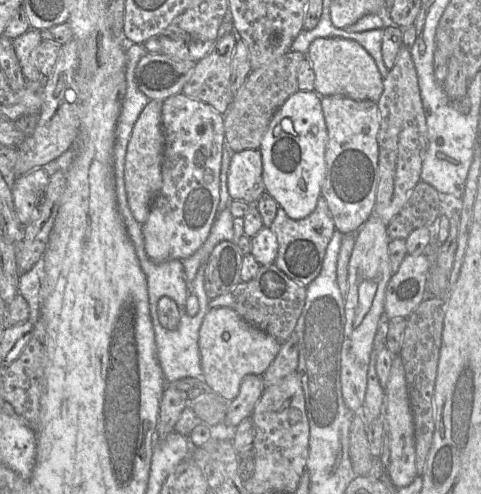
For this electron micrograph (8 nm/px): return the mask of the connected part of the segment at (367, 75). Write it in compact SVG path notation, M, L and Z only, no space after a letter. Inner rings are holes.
M316 38L306 54L315 73L314 91L321 97L347 96L359 101L377 102L383 80L372 56L357 42L345 38Z

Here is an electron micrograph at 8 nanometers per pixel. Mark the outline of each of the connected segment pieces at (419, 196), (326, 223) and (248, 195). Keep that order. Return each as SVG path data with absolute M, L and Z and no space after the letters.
M419 181L400 212L388 224L388 237L405 240L415 229L431 228L439 216L440 193L430 184Z
M320 196L314 211L301 220L289 218L284 209L279 206L269 228L278 241L278 253L273 264L290 279L307 287L319 275L327 245L336 230L325 198Z
M259 149L235 152L228 171L227 186L232 201L256 203L266 193Z

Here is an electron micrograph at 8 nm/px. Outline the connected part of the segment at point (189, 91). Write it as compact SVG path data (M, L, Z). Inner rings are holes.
M236 30L218 38L209 53L195 63L181 93L210 105L215 111L224 115L232 103L231 62L238 39L240 38Z

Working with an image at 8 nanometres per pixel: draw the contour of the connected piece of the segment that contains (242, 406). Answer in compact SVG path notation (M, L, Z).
M246 375L241 381L238 396L229 405L224 425L236 428L244 419L250 417L264 389L262 376Z

